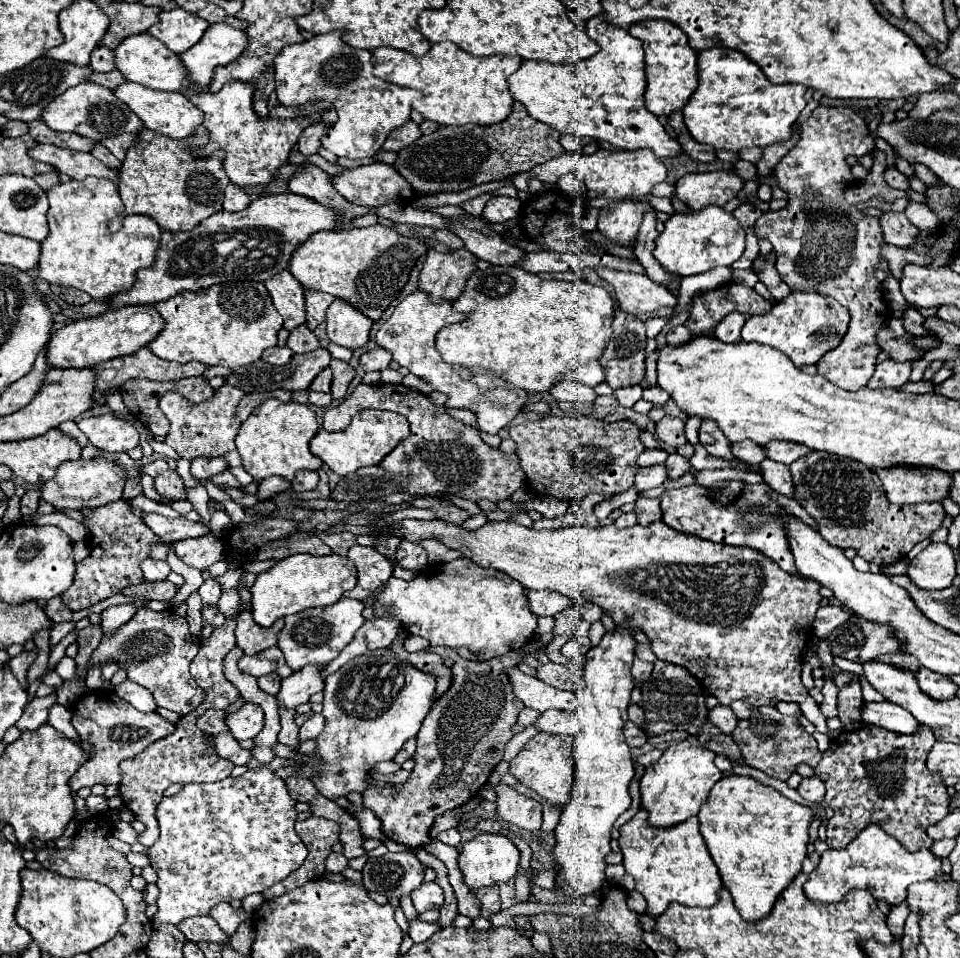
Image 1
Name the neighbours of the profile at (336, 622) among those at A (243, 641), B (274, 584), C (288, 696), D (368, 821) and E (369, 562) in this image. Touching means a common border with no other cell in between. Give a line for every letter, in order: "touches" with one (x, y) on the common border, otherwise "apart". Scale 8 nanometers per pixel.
A: touches (278, 632)
B: touches (314, 607)
C: touches (311, 665)
D: apart
E: touches (353, 598)

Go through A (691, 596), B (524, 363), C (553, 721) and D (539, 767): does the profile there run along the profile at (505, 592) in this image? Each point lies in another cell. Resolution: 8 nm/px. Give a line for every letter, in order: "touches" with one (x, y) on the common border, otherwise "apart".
A: touches (496, 570)
B: apart
C: apart
D: apart

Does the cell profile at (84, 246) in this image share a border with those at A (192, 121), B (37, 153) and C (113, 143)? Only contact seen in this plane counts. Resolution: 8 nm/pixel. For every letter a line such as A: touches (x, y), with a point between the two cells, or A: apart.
A: apart
B: touches (97, 177)
C: apart

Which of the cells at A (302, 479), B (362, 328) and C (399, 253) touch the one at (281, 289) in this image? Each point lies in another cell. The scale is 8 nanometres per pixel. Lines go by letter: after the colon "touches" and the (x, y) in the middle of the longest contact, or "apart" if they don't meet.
A: apart
B: apart
C: touches (295, 278)

